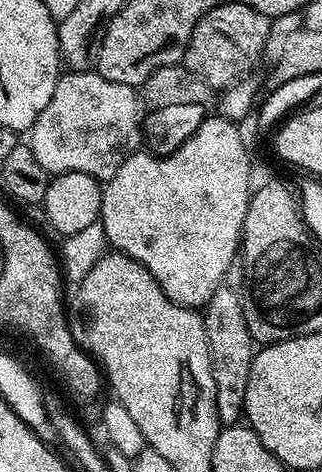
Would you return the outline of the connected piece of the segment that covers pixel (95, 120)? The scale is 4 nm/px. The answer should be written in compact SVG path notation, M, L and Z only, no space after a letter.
M65 71L58 76L51 103L43 107L27 137L35 159L51 175L90 173L107 183L125 158L138 152L137 144L142 144L143 102L132 85L109 82L96 71Z

